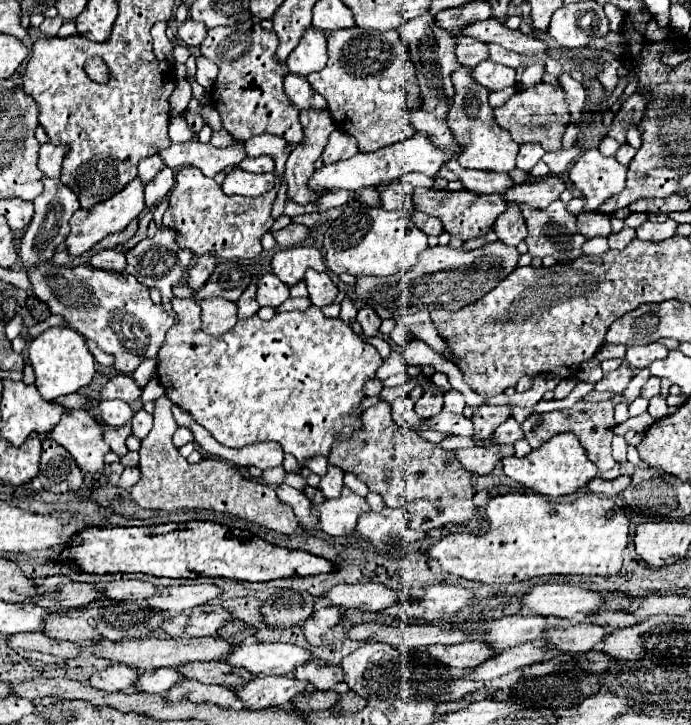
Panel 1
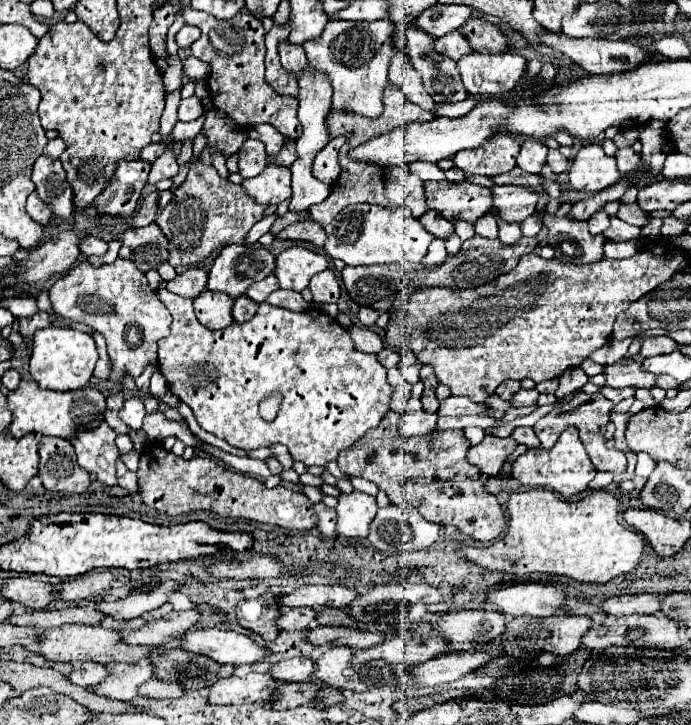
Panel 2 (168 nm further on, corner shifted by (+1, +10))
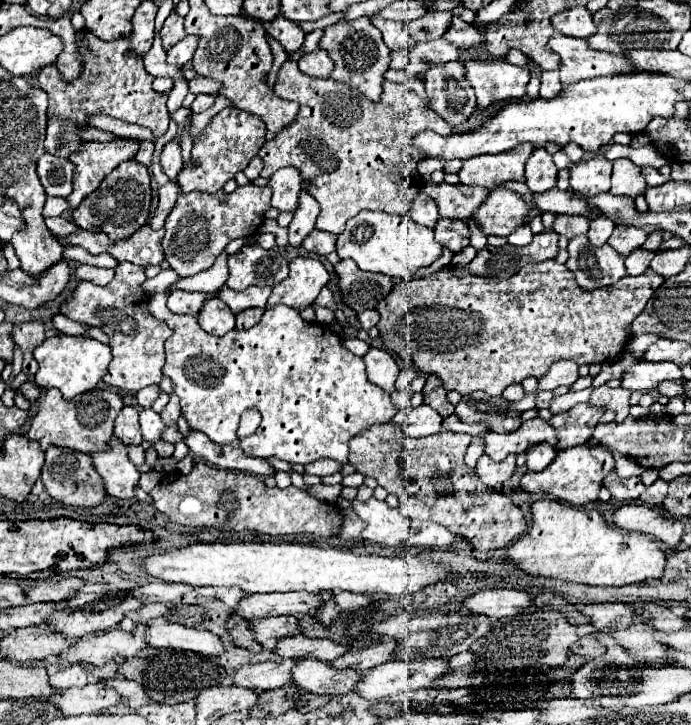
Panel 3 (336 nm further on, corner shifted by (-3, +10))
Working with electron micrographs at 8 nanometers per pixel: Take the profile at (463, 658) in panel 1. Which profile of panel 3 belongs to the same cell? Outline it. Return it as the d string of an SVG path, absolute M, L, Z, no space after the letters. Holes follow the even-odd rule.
M388 640L384 644L372 644L364 650L352 650L344 656L340 656L338 660L332 662L334 668L356 668L356 670L368 670L374 666L380 666L384 662L390 662L392 658L396 658L396 650L400 648L398 642Z

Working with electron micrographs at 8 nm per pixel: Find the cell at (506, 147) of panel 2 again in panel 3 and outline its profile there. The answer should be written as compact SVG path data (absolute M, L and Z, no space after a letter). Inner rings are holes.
M518 144L508 152L468 158L464 160L462 170L458 172L460 182L468 186L482 186L488 190L506 180L524 182L524 162L532 150L532 144Z

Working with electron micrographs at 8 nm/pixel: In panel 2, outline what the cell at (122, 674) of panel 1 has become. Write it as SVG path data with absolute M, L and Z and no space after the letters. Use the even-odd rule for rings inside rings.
M84 662L84 664L80 666L80 670L72 670L66 678L68 678L72 684L76 684L76 686L90 688L90 686L96 686L98 682L102 682L106 674L108 674L108 670L106 670L104 664Z

